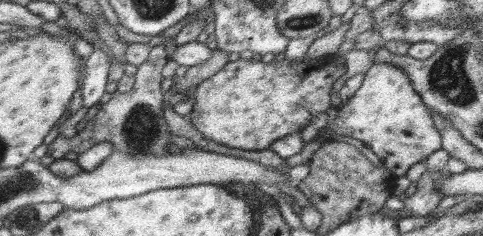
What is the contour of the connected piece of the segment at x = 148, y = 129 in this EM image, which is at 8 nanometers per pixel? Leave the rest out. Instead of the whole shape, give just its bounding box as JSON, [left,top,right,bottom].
[46,45,171,159]

